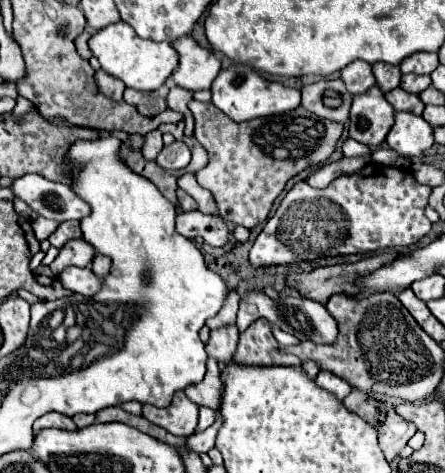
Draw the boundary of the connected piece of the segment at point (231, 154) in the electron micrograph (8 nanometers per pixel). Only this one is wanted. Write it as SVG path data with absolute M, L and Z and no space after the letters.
M192 99L188 109L196 119L194 137L210 155L208 165L196 173L196 179L212 193L222 219L248 229L266 221L274 199L284 191L286 183L306 167L326 161L342 135L340 123L322 121L304 107L244 123L228 119L212 103Z

